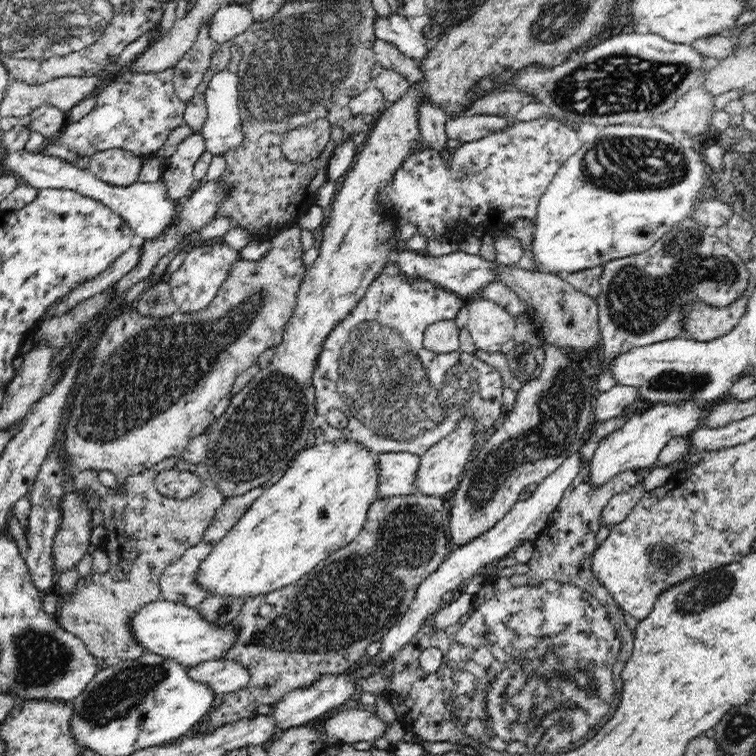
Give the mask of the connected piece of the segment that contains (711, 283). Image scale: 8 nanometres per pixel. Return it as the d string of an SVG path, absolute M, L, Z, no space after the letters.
M688 217L668 229L667 233L648 250L605 262L600 275L601 291L596 298L599 308L599 329L604 344L603 362L612 362L616 360L616 356L632 348L683 336L681 322L685 304L702 301L716 307L729 305L744 295L748 281L749 274L742 259L713 234L712 229Z

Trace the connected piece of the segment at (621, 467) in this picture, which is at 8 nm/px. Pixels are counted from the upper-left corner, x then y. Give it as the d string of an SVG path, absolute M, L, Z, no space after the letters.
M683 401L672 404L653 404L653 407L641 415L634 415L628 419L620 429L603 438L596 446L590 464L588 483L592 487L600 487L610 483L622 472L633 471L640 468L651 468L657 462L658 455L666 444L676 436L688 438L694 430L698 430L706 418L709 406L698 401Z

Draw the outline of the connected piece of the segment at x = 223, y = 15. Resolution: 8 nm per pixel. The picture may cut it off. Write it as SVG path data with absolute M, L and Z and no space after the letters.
M246 4L225 5L211 16L209 37L219 47L242 34L254 21Z

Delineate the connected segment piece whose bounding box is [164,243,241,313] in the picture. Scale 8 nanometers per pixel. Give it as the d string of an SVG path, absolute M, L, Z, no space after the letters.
M222 243L192 246L178 270L164 280L171 286L171 293L181 313L191 313L203 309L215 299L220 285L226 280L232 263L240 258L240 251L232 250Z

